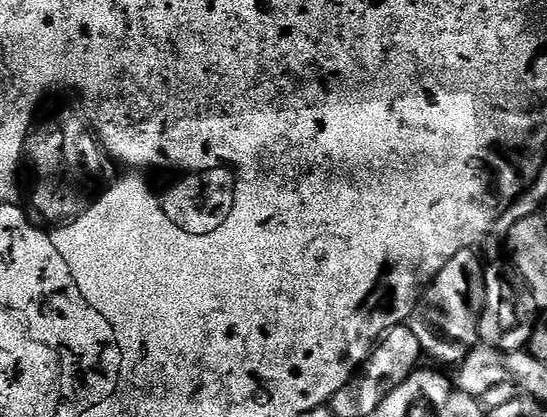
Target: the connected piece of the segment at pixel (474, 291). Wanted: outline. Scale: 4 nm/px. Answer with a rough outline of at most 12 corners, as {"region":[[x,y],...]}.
{"region":[[460,250],[422,294],[422,352],[460,364],[478,344],[485,263]]}

